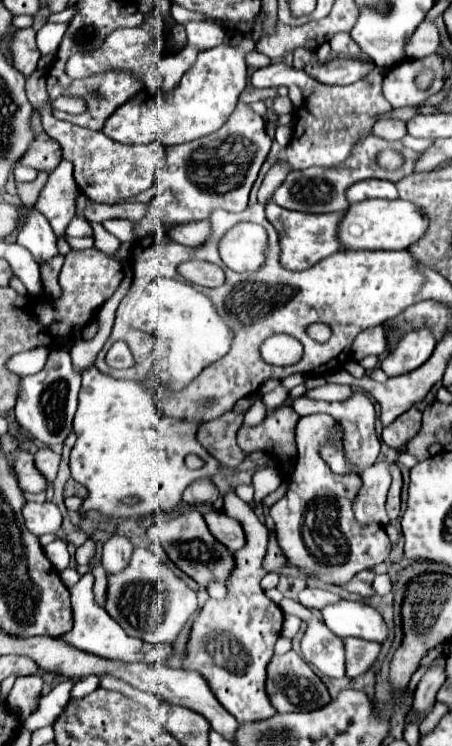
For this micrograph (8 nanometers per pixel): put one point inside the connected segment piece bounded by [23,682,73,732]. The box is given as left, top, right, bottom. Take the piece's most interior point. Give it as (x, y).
(51, 706)

